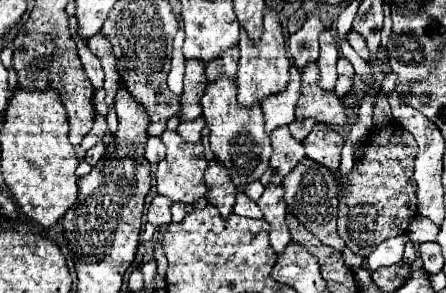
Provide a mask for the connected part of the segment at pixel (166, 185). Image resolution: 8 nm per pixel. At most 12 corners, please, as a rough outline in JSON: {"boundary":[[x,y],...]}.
{"boundary":[[177,130],[161,136],[157,192],[173,202],[203,198],[203,146]]}

